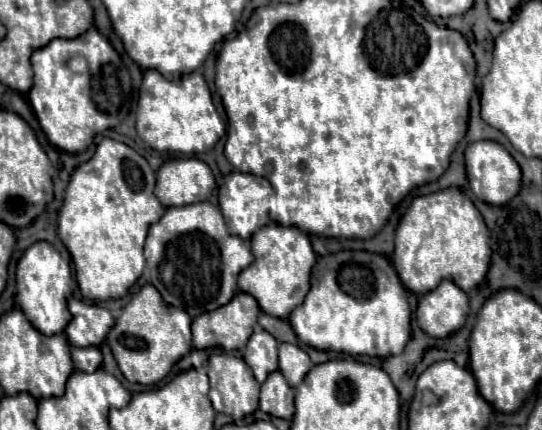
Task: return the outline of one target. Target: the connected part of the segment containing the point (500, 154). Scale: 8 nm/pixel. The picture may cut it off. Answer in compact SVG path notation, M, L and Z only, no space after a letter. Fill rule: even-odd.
M493 140L471 142L465 150L465 164L467 164L467 180L473 194L491 206L507 204L521 188L521 168L499 142Z

